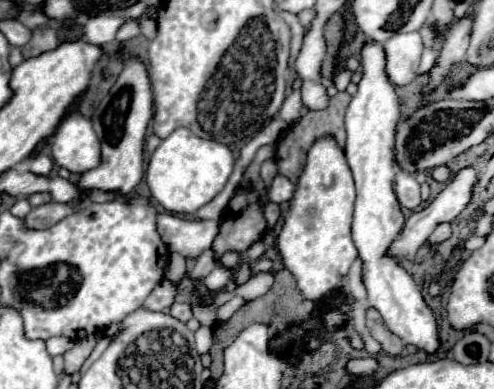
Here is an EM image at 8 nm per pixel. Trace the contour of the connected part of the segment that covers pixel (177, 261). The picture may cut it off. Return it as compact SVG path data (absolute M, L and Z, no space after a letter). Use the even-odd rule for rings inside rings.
M173 252L171 254L171 258L169 258L169 270L167 270L167 278L169 280L173 280L173 282L179 282L183 276L185 276L185 258L181 256L181 254L177 254L177 252Z

